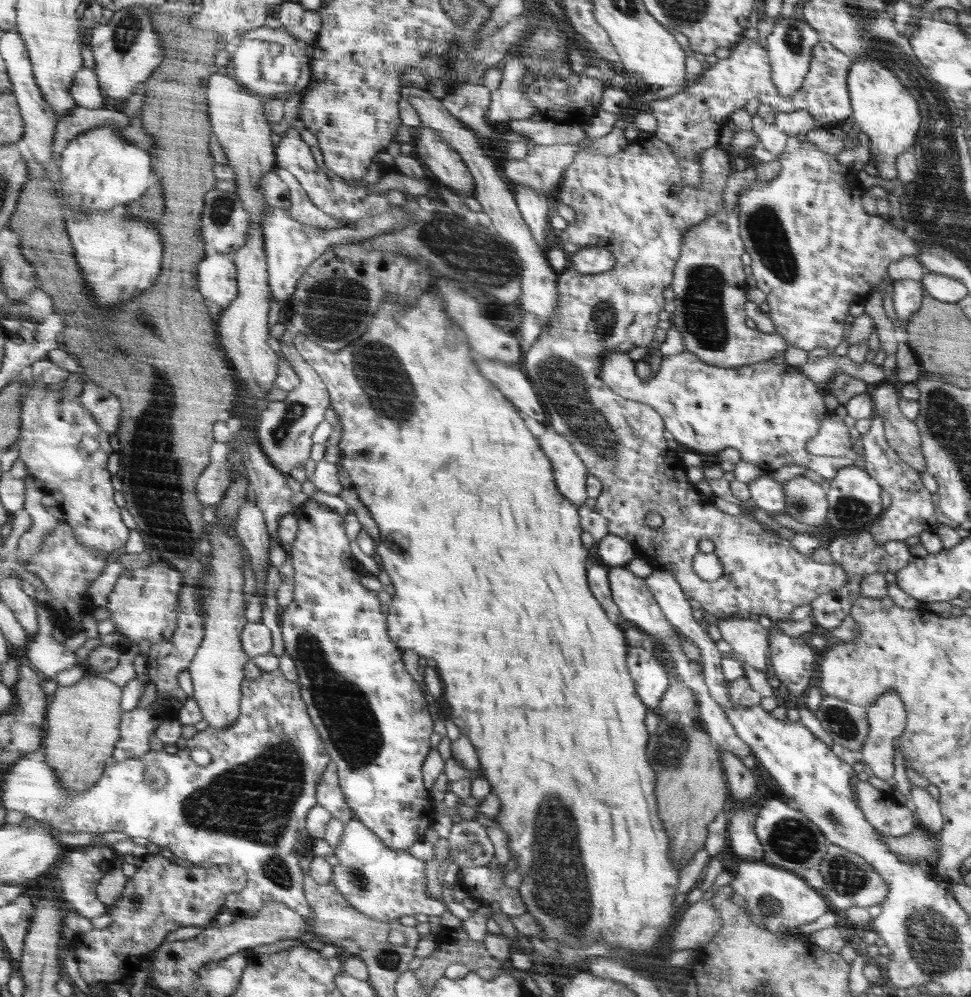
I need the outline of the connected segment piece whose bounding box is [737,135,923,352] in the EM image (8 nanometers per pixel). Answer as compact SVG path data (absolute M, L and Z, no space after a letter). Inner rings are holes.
M788 135L786 141L786 153L780 156L781 162L780 174L770 180L770 182L756 182L748 190L744 190L742 194L738 194L739 212L739 234L743 237L743 242L746 244L746 249L752 258L752 272L756 279L756 287L760 288L766 294L766 302L770 307L768 315L774 321L774 331L782 333L787 341L787 346L795 345L807 352L816 348L826 348L834 351L840 346L844 346L844 328L848 326L848 318L852 318L852 310L856 310L856 306L861 303L868 302L868 298L872 298L872 291L880 291L880 286L889 279L888 269L891 268L900 258L914 256L922 252L923 246L919 241L913 238L908 238L904 234L904 229L900 229L900 225L893 222L888 217L881 217L876 213L876 216L868 214L864 210L864 194L869 192L868 186L864 186L864 182L860 182L860 170L856 170L856 166L850 164L844 166L844 162L840 162L837 154L828 154L820 150L819 147L813 145L812 142L800 141L794 135Z

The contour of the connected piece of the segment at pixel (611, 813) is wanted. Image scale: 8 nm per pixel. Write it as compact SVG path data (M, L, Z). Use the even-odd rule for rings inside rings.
M432 286L416 304L418 306L402 308L396 301L396 293L388 293L384 304L376 309L376 322L372 322L372 330L368 330L360 342L346 345L338 351L313 343L302 333L293 337L293 344L300 356L324 382L329 394L329 406L335 410L341 422L342 437L338 444L342 451L340 468L350 475L352 488L357 491L360 501L380 528L381 540L377 550L396 590L388 610L391 641L400 649L414 650L420 657L432 658L438 664L443 697L450 705L450 718L460 732L470 738L480 758L490 792L496 793L501 802L496 818L502 830L508 834L508 850L518 862L516 870L522 876L518 890L527 903L527 912L542 925L545 937L560 940L562 944L558 944L558 948L566 946L574 949L588 948L596 942L618 946L620 940L622 950L638 954L646 961L660 961L660 958L651 957L674 918L672 898L678 884L678 866L671 854L671 838L658 816L658 805L654 800L656 773L644 754L646 742L649 742L646 708L644 702L640 702L640 696L636 696L635 681L628 676L624 634L608 620L601 603L590 590L590 583L586 582L588 554L580 542L582 530L578 524L578 508L559 494L552 478L550 456L540 450L538 440L524 426L516 408L504 398L495 383L484 378L484 375L480 376L467 334L448 317L440 292Z

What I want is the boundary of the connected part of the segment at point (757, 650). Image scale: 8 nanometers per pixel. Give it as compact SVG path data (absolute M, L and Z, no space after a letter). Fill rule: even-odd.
M746 614L721 619L716 625L739 660L761 671L769 666L770 628L754 622Z

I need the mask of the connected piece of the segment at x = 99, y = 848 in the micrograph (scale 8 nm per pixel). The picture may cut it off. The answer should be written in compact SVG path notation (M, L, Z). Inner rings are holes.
M90 845L83 848L71 849L66 855L62 868L56 868L60 884L70 908L91 919L108 914L108 905L100 900L98 887L101 880L116 867L119 855L112 847L106 845Z

